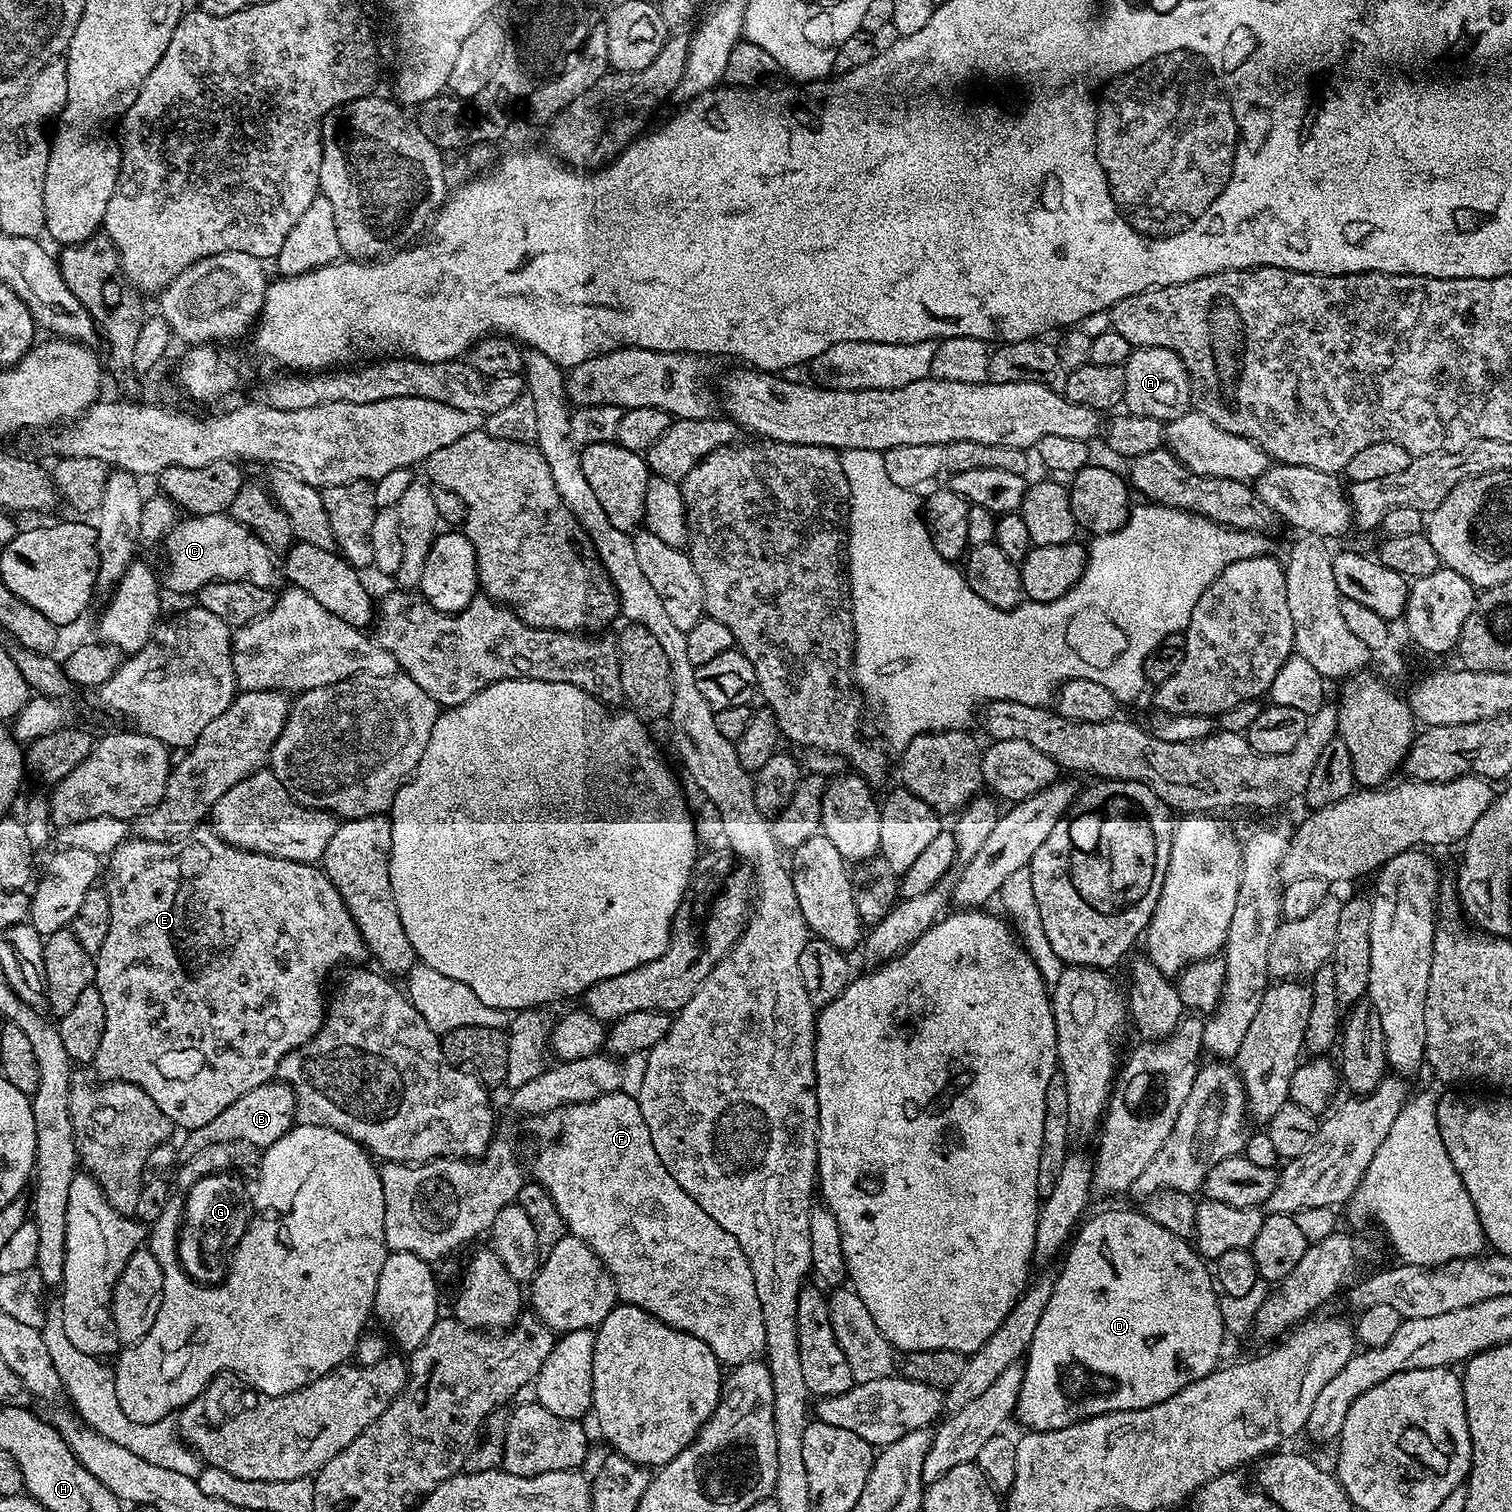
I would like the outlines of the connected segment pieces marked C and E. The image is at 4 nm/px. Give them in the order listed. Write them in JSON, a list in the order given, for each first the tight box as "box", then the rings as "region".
[{"box":[164,515,277,594],"region":[[[231,515],[190,516],[184,519],[173,525],[169,535],[170,570],[164,577],[167,591],[170,589],[180,594],[194,594],[211,580],[245,580],[248,584],[263,588],[277,587],[277,557],[253,532],[232,519]]]},{"box":[94,826,366,1130],"region":[[[208,826],[195,828],[190,836],[185,836],[182,840],[171,840],[170,842],[150,842],[149,840],[137,840],[135,838],[123,840],[113,850],[110,859],[107,861],[106,880],[107,876],[108,884],[106,883],[106,891],[110,898],[110,931],[106,934],[106,942],[102,942],[99,952],[95,953],[94,956],[96,961],[94,986],[98,990],[98,994],[102,994],[102,1006],[106,1006],[106,1030],[102,1030],[102,1043],[98,1046],[94,1069],[96,1068],[97,1074],[101,1076],[99,1078],[101,1081],[133,1084],[141,1088],[146,1094],[150,1094],[150,1098],[154,1098],[154,1106],[158,1106],[158,1110],[162,1110],[162,1114],[166,1114],[166,1118],[170,1118],[170,1122],[177,1129],[191,1130],[206,1126],[214,1118],[218,1118],[218,1114],[222,1114],[222,1110],[226,1110],[226,1106],[230,1106],[230,1102],[238,1102],[238,1098],[242,1098],[242,1094],[250,1094],[250,1090],[269,1083],[276,1076],[276,1071],[282,1062],[282,1058],[286,1058],[286,1054],[290,1054],[295,1048],[300,1048],[307,1040],[311,1040],[313,1036],[320,1032],[326,1015],[326,996],[324,1000],[324,988],[320,983],[331,974],[332,967],[336,963],[344,964],[347,960],[360,962],[363,961],[360,959],[365,959],[366,956],[362,934],[350,914],[342,894],[338,894],[334,882],[324,873],[323,867],[316,864],[290,862],[286,858],[274,858],[273,856],[258,854],[257,852],[243,852],[241,848],[228,844],[217,832],[213,832],[211,827]]]}]

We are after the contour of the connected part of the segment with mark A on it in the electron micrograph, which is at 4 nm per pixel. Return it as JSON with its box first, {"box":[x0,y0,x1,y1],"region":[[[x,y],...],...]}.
{"box":[1123,348,1193,422],"region":[[[1133,348],[1123,369],[1126,374],[1124,404],[1131,415],[1167,422],[1182,418],[1182,414],[1186,414],[1193,407],[1192,383],[1182,358],[1174,354],[1174,350]]]}

